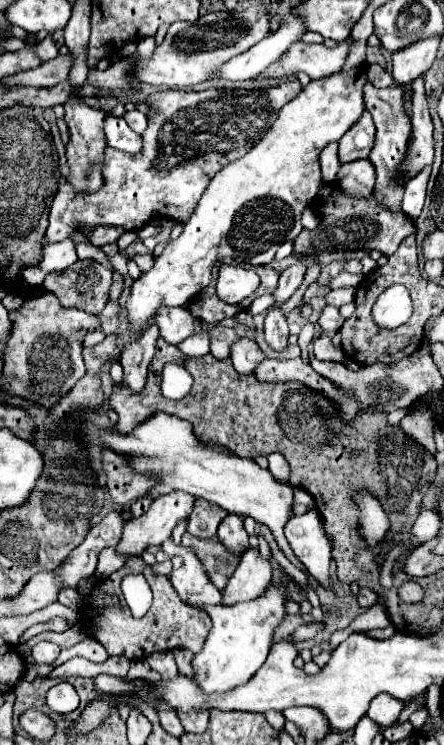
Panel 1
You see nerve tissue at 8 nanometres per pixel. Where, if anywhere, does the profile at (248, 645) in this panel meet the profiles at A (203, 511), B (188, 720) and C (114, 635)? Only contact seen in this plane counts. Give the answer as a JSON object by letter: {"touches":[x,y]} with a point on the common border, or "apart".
{"A":"apart","B":"apart","C":{"touches":[208,631]}}

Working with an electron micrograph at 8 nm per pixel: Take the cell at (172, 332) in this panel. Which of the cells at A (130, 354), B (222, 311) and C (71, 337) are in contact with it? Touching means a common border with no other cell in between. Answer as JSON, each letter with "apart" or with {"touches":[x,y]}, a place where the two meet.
{"A":{"touches":[158,327]},"B":{"touches":[197,317]},"C":"apart"}

